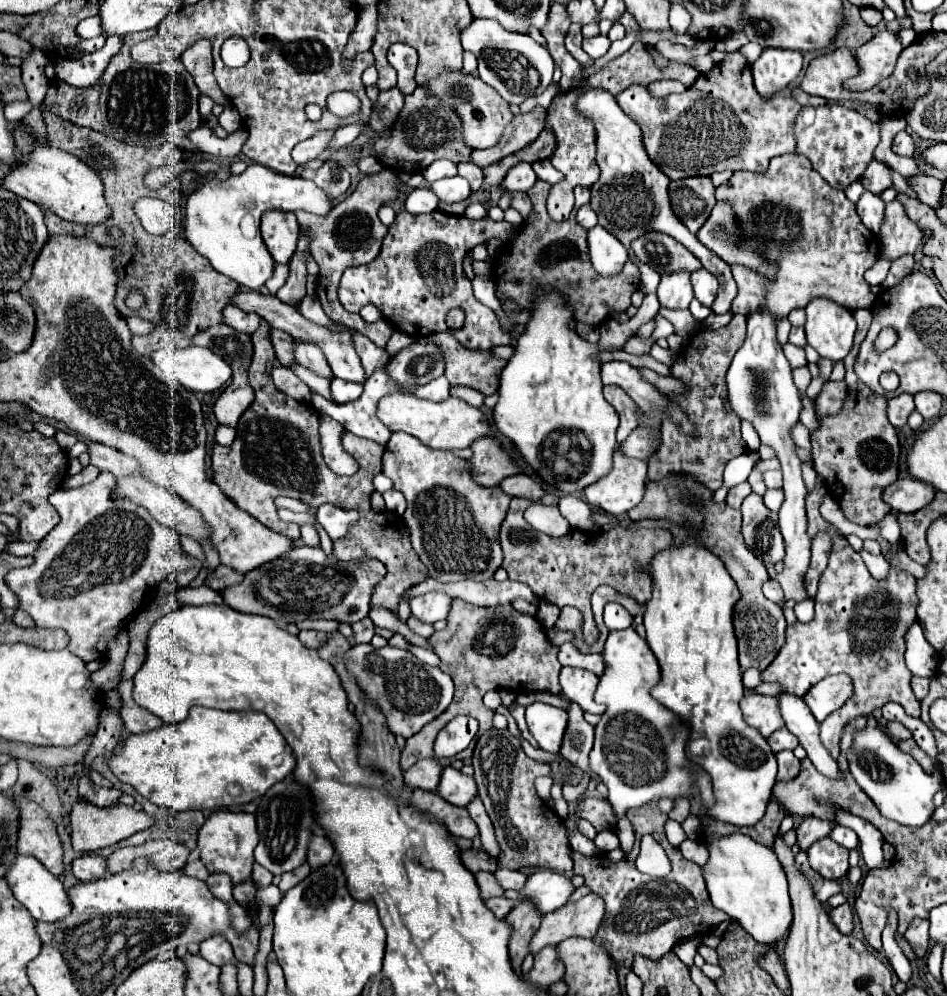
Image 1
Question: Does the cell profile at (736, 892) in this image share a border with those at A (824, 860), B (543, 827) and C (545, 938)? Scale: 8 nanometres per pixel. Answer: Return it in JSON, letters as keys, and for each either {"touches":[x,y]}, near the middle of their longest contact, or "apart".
{"A":"apart","B":"apart","C":"apart"}

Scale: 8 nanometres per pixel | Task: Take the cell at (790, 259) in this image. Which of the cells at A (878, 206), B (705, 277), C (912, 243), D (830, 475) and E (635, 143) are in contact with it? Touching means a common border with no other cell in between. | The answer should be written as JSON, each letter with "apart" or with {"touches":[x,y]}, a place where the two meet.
{"A":{"touches":[862,221]},"B":"apart","C":{"touches":[879,244]},"D":{"touches":[861,308]},"E":{"touches":[736,286]}}

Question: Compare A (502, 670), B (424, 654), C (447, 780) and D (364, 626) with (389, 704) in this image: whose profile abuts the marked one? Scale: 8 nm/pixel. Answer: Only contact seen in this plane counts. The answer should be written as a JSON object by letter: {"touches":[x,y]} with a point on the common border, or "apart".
{"A":{"touches":[446,707]},"B":{"touches":[421,660]},"C":"apart","D":{"touches":[361,643]}}

